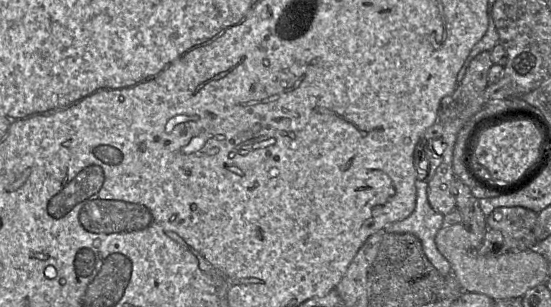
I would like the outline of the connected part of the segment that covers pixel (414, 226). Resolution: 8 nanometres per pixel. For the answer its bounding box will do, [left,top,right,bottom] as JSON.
[383,179,451,275]

